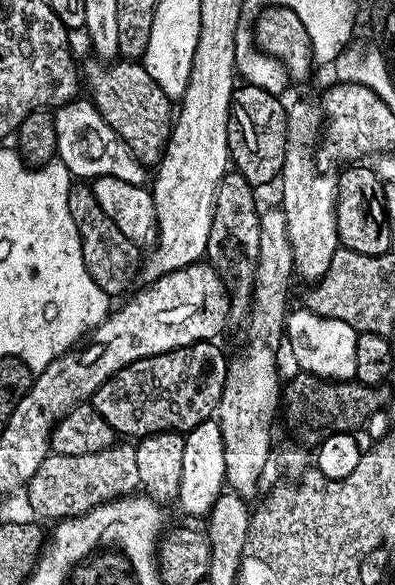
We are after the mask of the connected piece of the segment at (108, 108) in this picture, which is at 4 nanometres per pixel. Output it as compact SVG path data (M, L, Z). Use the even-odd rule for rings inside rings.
M93 60L84 66L84 82L90 85L89 101L104 120L124 140L124 144L147 168L157 167L166 153L166 142L172 129L172 100L148 76L145 65L138 60L114 60L109 64Z

